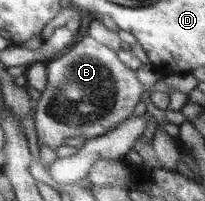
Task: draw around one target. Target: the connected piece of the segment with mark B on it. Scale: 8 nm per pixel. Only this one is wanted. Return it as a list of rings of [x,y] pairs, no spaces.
[[[86,35],[61,57],[48,60],[48,88],[41,94],[34,111],[38,141],[55,151],[65,145],[67,138],[82,137],[86,142],[95,136],[105,135],[131,116],[141,94],[143,86],[135,78],[135,71],[124,65],[112,49]]]

